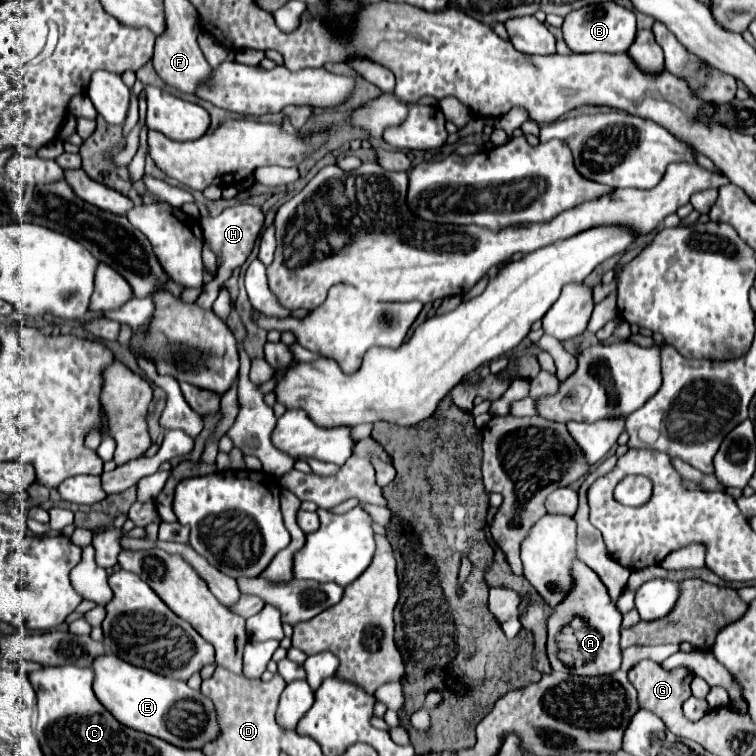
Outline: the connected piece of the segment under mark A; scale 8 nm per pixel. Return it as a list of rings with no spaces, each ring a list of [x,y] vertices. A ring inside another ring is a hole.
[[[584,562],[572,564],[572,588],[568,596],[552,610],[546,620],[548,640],[546,652],[552,670],[576,672],[580,676],[602,676],[620,668],[620,622],[622,614],[608,596],[606,586],[598,574]]]

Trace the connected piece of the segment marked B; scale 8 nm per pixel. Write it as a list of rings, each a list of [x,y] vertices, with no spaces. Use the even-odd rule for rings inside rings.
[[[604,2],[604,4],[590,4],[580,10],[570,12],[564,18],[562,34],[566,46],[576,54],[588,54],[588,52],[608,52],[608,54],[622,54],[628,52],[634,34],[636,34],[636,16],[632,10],[626,10],[618,6],[616,2]]]

